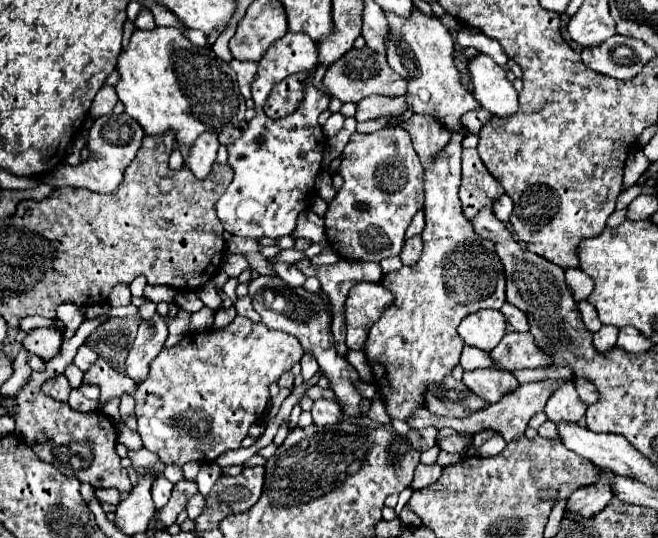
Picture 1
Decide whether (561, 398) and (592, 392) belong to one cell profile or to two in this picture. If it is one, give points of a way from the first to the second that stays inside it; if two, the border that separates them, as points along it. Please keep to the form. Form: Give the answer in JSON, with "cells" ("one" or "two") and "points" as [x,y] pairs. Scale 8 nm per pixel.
{"cells":"two","points":[[572,379],[574,385],[576,386],[580,399],[582,399],[582,401],[584,401],[584,403],[586,403],[586,405],[589,406]]}

